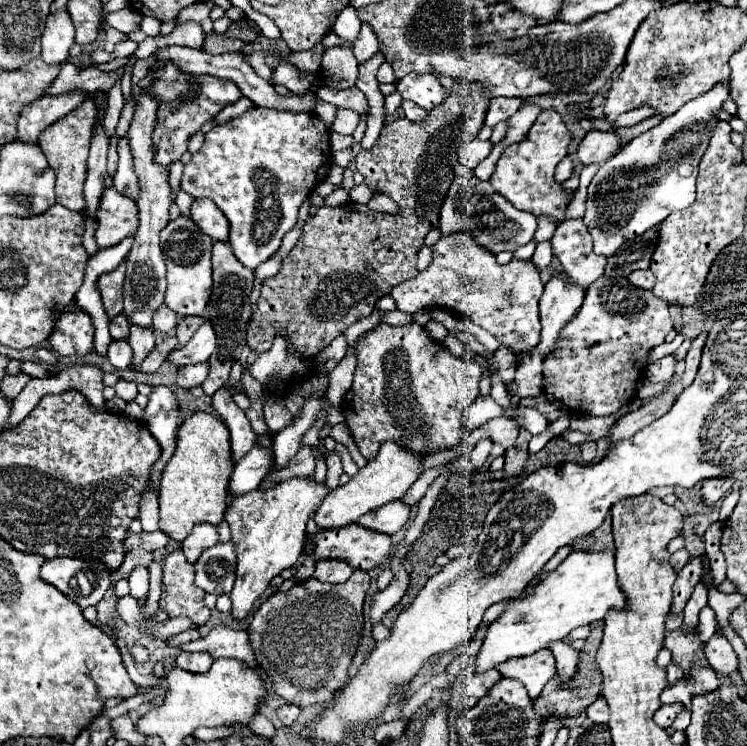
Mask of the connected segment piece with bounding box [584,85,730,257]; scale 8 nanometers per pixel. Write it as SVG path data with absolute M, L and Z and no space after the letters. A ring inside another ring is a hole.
M716 85L708 93L700 95L698 99L686 103L680 107L674 115L666 117L660 125L652 127L650 131L642 133L640 137L632 139L628 145L624 145L612 159L606 161L606 165L596 173L588 187L588 209L584 215L586 227L594 241L594 253L610 257L624 241L640 237L644 231L652 229L654 225L662 223L670 213L686 209L696 199L696 175L698 175L698 163L708 147L710 135L714 133L714 127L718 125L718 119L714 117L714 111L722 109L724 99L728 99L728 87ZM612 169L636 169L636 179L650 179L654 185L642 185L640 191L630 189L626 195L626 203L618 207L618 197L622 197L616 191L610 191L608 195L604 191L596 191L596 187L610 177Z

